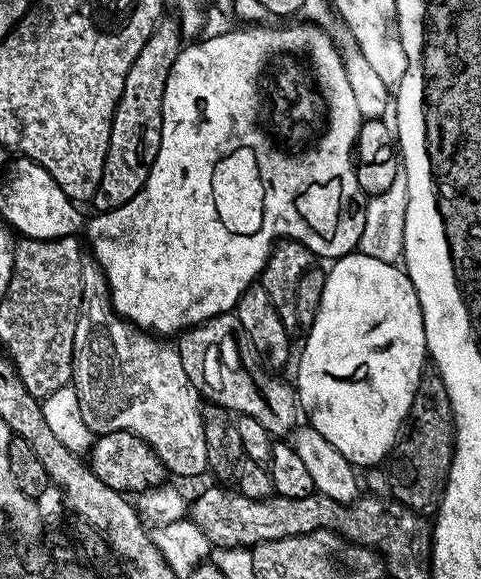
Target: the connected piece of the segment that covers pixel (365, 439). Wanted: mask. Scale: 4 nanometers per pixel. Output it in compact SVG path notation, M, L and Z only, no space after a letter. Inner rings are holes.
M359 253L344 255L335 260L326 271L326 289L322 289L322 305L318 305L318 317L314 317L311 327L307 328L304 339L304 348L300 351L300 364L296 367L296 379L294 386L298 396L298 402L303 414L308 415L307 422L314 430L322 435L346 461L356 469L371 469L383 464L391 455L396 439L400 435L400 428L404 425L404 418L408 416L410 405L414 401L414 393L418 389L418 381L424 376L426 360L429 358L426 345L426 329L422 321L422 305L418 301L418 293L410 281L408 272L403 266L396 263L378 261L374 257L366 257Z

